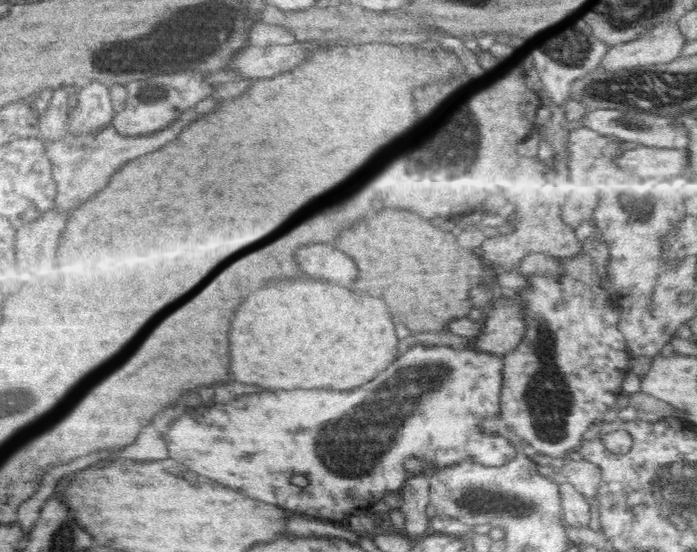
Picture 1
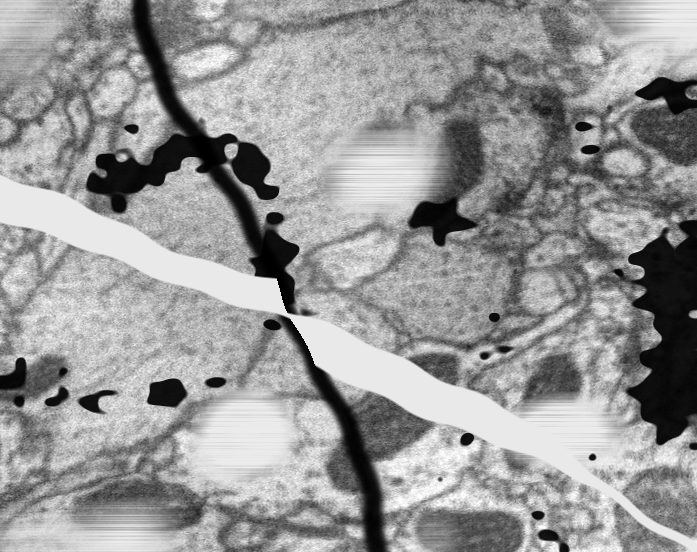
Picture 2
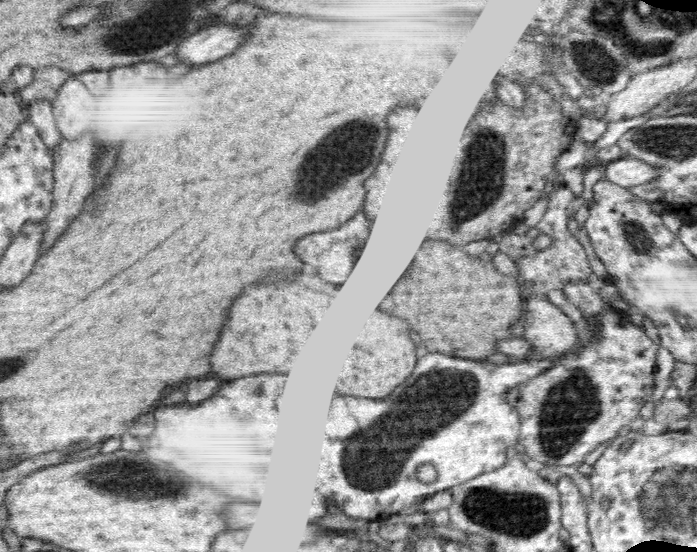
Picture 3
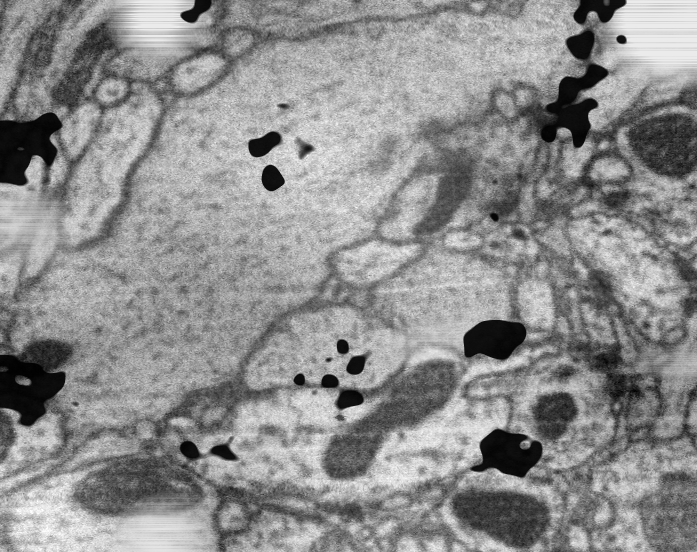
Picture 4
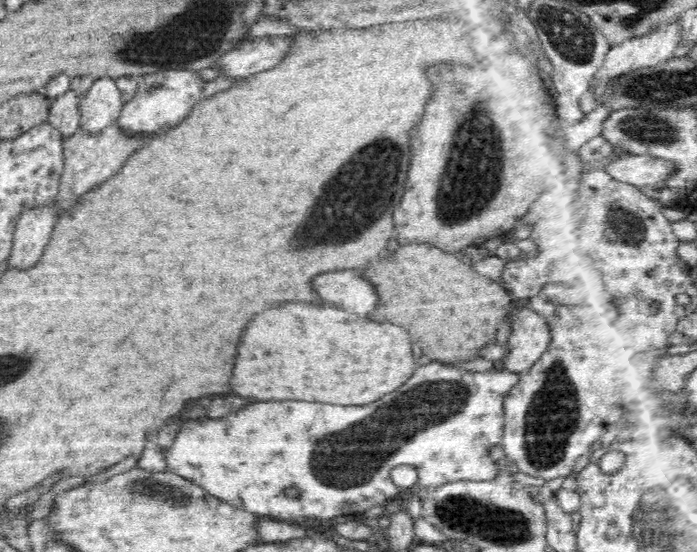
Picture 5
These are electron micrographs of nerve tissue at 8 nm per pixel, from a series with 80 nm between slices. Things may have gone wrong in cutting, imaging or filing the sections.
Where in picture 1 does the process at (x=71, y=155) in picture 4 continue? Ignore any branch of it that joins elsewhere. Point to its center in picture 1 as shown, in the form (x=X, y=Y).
(x=94, y=110)

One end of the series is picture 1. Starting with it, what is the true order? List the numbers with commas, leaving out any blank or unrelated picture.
1, 5, 3, 2, 4

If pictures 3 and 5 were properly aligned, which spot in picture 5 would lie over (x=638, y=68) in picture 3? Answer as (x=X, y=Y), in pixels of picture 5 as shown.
(x=606, y=44)

